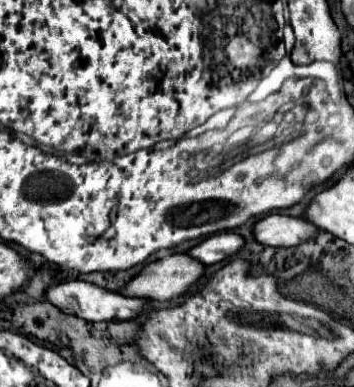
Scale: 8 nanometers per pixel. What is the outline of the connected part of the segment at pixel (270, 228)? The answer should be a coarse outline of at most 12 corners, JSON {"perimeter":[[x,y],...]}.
{"perimeter":[[268,215],[252,227],[270,247],[296,247],[318,229],[302,217]]}

